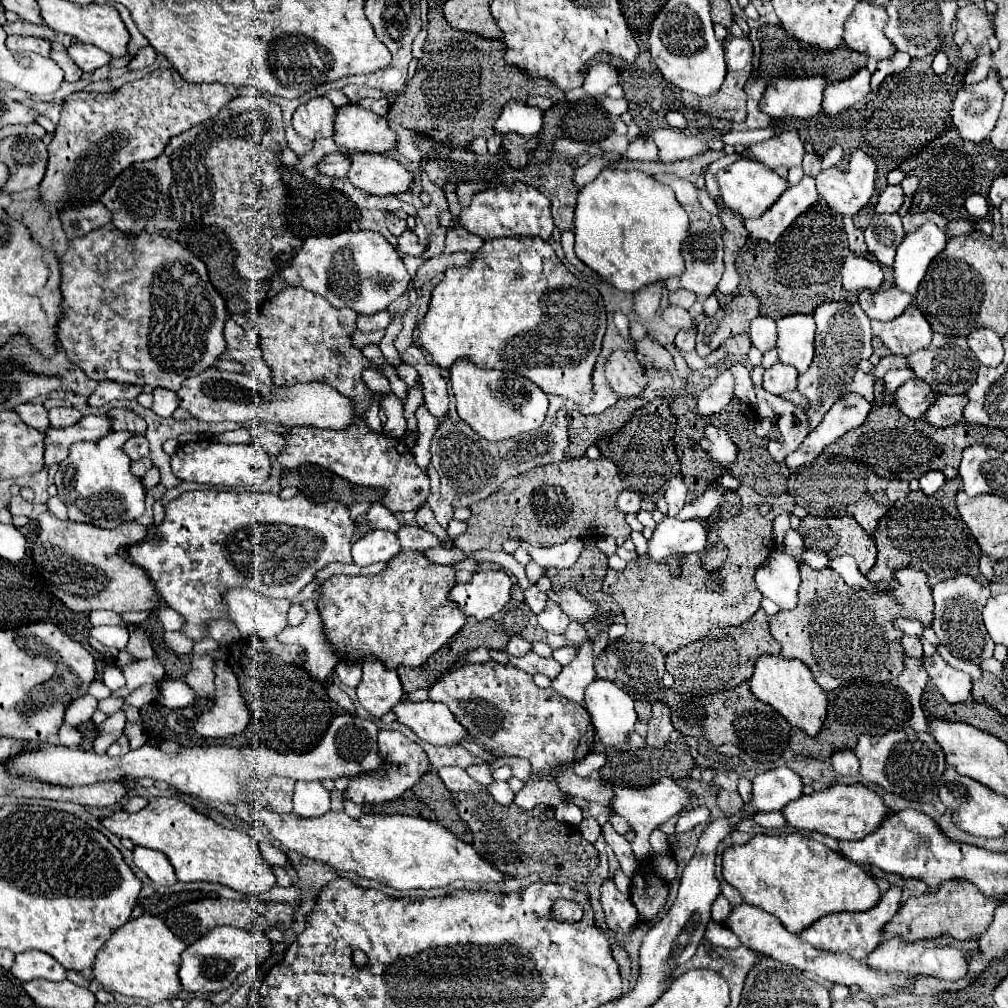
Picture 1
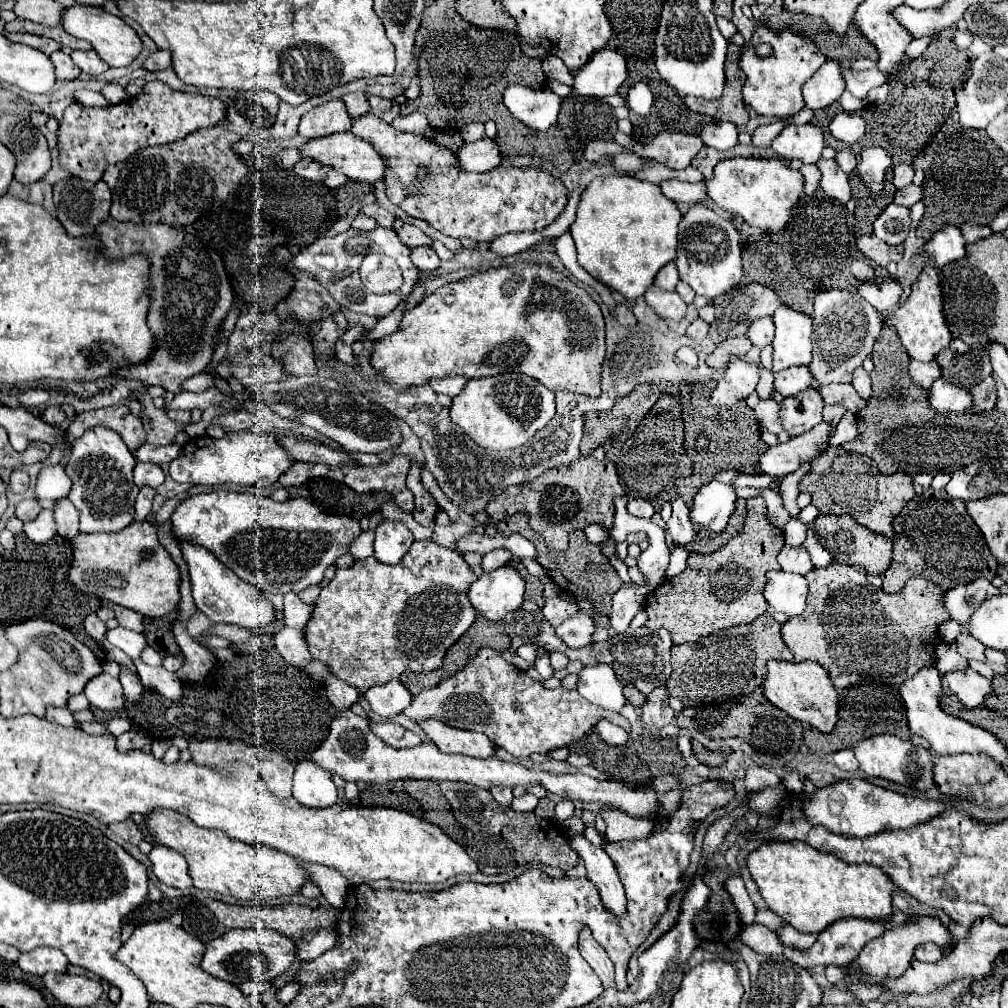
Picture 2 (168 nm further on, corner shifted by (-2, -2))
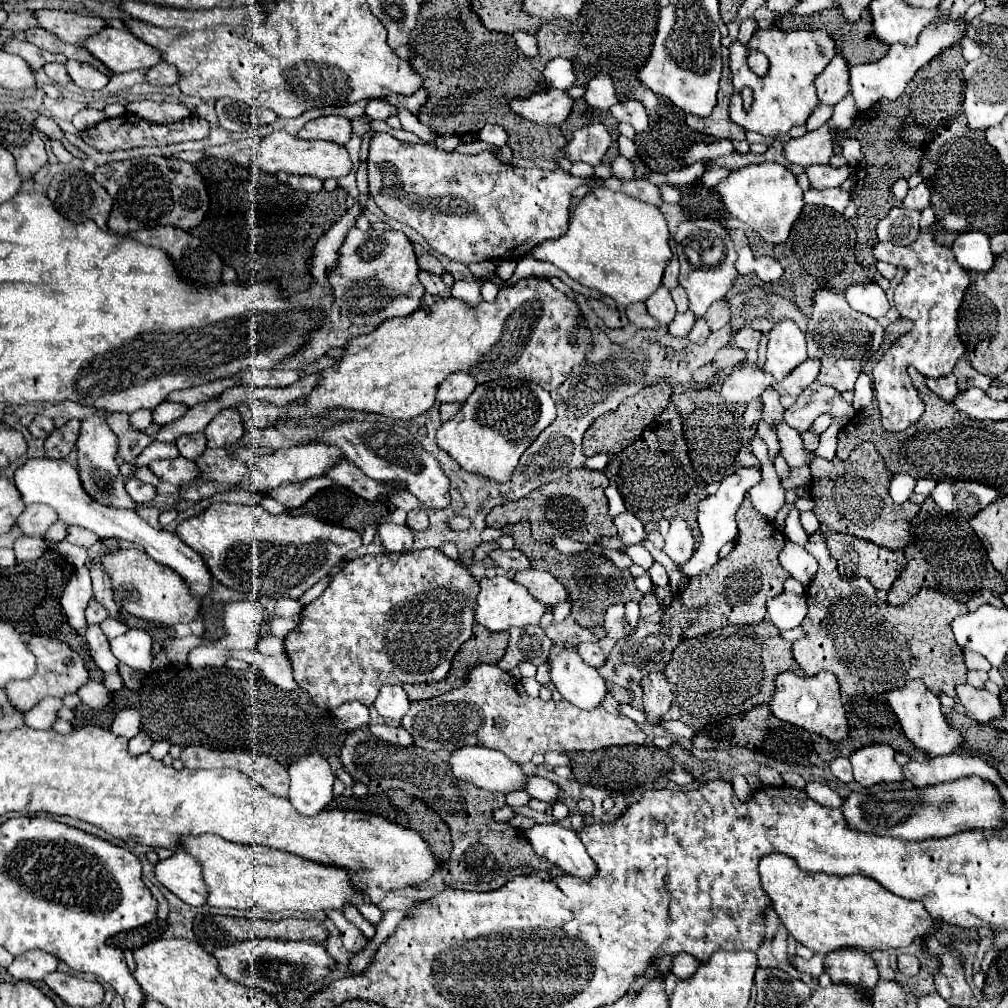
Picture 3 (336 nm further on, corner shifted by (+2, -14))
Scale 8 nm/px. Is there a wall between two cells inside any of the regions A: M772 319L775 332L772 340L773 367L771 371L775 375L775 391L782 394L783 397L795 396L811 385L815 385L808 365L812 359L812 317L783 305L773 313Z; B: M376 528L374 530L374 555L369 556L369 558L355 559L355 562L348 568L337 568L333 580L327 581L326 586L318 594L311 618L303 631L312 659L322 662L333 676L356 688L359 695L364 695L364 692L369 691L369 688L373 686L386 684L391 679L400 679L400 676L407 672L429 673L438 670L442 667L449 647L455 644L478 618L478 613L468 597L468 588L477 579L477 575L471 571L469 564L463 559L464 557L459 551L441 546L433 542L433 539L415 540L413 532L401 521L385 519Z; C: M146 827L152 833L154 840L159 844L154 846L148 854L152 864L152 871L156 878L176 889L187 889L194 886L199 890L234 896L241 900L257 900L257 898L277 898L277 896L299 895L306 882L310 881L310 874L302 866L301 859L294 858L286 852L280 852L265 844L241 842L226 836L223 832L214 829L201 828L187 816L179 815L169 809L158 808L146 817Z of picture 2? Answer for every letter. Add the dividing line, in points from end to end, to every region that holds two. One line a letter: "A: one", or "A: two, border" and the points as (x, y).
A: two, border (808, 365), (792, 365), (781, 369), (775, 375)
B: two, border (415, 540), (399, 561), (394, 564), (384, 563), (377, 559), (374, 554)
C: two, border (159, 845), (172, 847), (182, 855), (186, 861), (188, 875), (193, 885)

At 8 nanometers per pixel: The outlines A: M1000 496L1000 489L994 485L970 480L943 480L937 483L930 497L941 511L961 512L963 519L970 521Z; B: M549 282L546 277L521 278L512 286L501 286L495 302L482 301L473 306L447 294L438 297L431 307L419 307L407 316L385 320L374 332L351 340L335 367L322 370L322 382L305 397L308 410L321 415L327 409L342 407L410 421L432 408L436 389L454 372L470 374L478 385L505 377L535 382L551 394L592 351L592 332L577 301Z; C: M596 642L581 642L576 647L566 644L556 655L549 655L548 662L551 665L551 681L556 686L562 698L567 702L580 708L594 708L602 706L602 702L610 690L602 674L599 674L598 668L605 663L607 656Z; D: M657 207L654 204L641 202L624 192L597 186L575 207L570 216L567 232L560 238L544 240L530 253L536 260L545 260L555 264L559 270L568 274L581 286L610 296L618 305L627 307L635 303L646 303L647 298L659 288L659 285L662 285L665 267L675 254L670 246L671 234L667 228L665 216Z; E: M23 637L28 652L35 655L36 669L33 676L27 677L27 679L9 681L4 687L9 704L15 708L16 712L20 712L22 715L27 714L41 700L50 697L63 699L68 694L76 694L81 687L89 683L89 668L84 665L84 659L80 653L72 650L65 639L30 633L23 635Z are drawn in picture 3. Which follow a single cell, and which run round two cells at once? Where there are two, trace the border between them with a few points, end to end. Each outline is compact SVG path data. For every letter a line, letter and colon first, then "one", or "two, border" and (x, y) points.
A: one
B: one
C: two, border (576, 647), (575, 650), (578, 655), (588, 665), (592, 665), (597, 669)
D: one
E: one

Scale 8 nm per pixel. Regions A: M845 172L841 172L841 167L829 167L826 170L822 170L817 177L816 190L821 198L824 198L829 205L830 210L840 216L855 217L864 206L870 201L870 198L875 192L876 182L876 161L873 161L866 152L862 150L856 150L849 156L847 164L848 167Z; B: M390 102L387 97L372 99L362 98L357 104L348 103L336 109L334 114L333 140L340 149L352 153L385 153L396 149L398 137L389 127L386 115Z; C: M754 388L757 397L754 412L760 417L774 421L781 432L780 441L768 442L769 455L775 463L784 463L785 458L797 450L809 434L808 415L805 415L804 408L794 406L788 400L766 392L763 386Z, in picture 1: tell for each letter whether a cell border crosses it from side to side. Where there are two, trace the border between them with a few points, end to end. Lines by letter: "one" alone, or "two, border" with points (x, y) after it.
A: one
B: two, border (356, 104), (371, 111), (385, 117)
C: one

